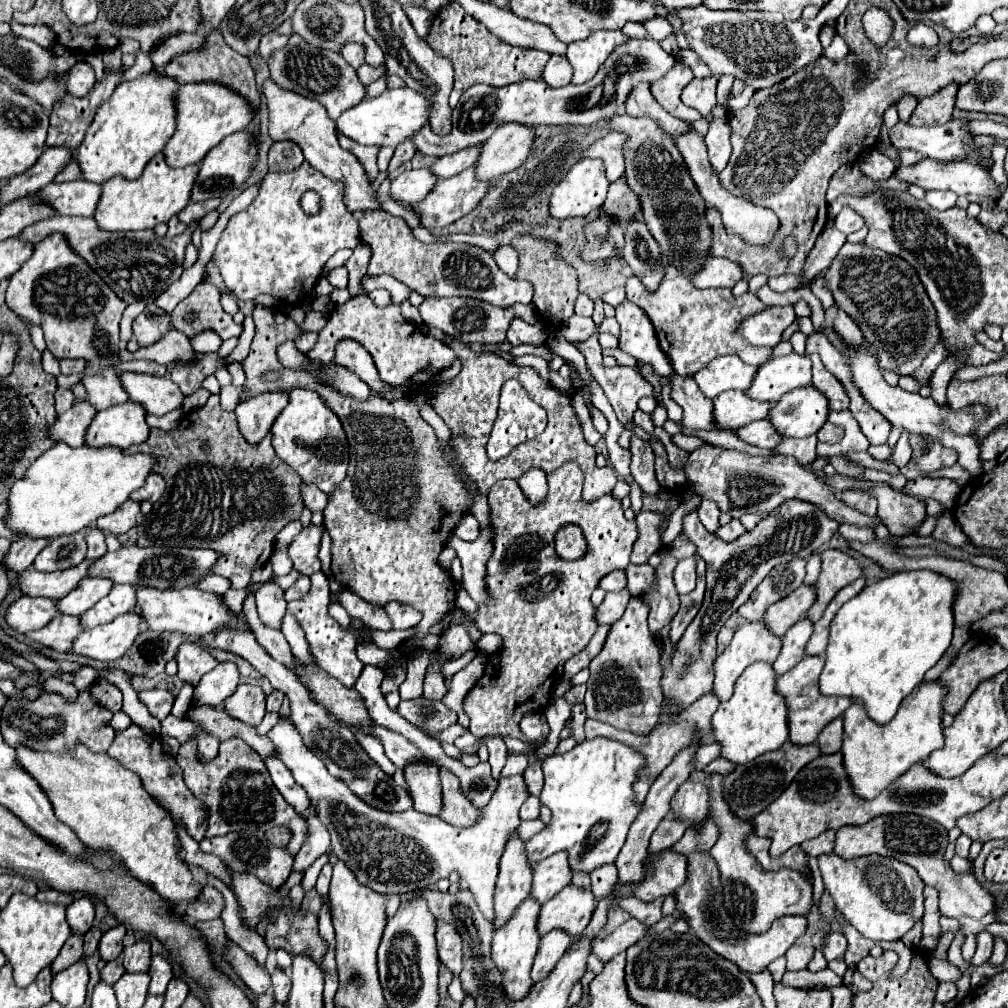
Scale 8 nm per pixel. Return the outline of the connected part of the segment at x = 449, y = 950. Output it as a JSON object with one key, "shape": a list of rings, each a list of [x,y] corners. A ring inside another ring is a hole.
{"shape":[[[437,920],[436,924],[438,956],[440,956],[442,964],[446,964],[446,968],[450,968],[458,976],[460,968],[462,968],[462,952],[460,952],[462,950],[462,940],[450,924],[444,924],[442,920]]]}

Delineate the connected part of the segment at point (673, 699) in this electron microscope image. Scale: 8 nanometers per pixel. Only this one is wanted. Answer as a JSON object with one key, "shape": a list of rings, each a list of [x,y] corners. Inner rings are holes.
{"shape":[[[786,500],[782,502],[776,510],[772,510],[766,518],[762,518],[754,530],[750,532],[744,532],[740,538],[736,538],[734,542],[724,542],[720,540],[718,536],[710,534],[702,522],[698,520],[698,514],[696,510],[688,512],[684,518],[682,518],[682,532],[696,544],[698,548],[698,554],[706,560],[706,596],[704,596],[704,602],[702,602],[702,608],[700,612],[696,614],[696,618],[692,620],[690,628],[686,628],[686,632],[682,634],[682,638],[678,640],[676,644],[676,652],[672,654],[672,660],[670,660],[670,666],[664,668],[664,674],[662,674],[662,680],[660,680],[660,686],[662,686],[662,692],[664,692],[664,698],[670,700],[670,704],[674,704],[674,708],[678,710],[684,710],[688,708],[692,702],[696,702],[700,696],[712,692],[712,686],[714,686],[714,672],[712,672],[712,666],[714,666],[714,660],[716,660],[716,634],[720,632],[720,628],[724,626],[724,622],[730,618],[730,614],[734,614],[746,600],[748,596],[752,594],[752,590],[768,576],[768,572],[776,566],[776,564],[782,564],[782,562],[788,562],[794,558],[796,554],[796,548],[794,544],[800,544],[800,558],[808,558],[812,552],[816,552],[824,542],[828,542],[836,532],[838,532],[838,522],[834,518],[830,518],[820,506],[812,504],[812,502],[804,502],[804,500]],[[734,586],[740,586],[738,594],[734,596]]]}

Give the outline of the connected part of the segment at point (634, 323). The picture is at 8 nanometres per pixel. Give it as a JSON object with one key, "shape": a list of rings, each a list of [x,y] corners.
{"shape":[[[624,302],[616,306],[616,320],[622,330],[620,350],[644,364],[650,364],[660,378],[668,378],[674,374],[670,358],[660,348],[652,322],[648,320],[648,316],[644,316],[642,308],[632,302]]]}

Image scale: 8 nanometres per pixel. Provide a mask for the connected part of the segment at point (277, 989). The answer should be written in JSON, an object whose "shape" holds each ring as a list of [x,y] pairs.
{"shape":[[[274,968],[272,970],[272,988],[274,988],[274,998],[280,1004],[286,1004],[288,1000],[288,992],[290,992],[290,976],[286,970],[282,968]]]}

